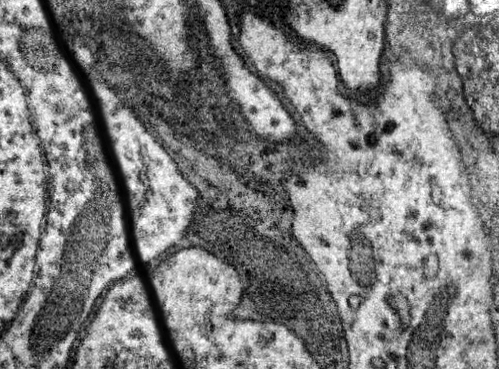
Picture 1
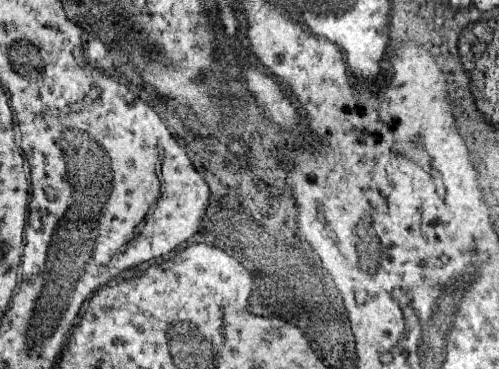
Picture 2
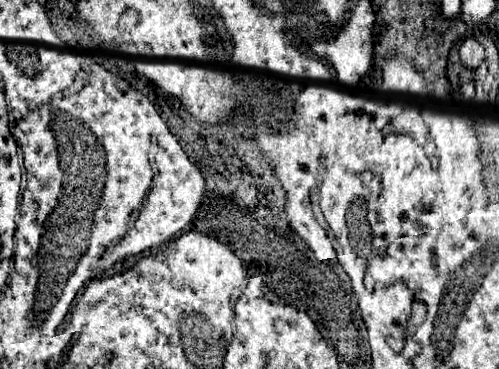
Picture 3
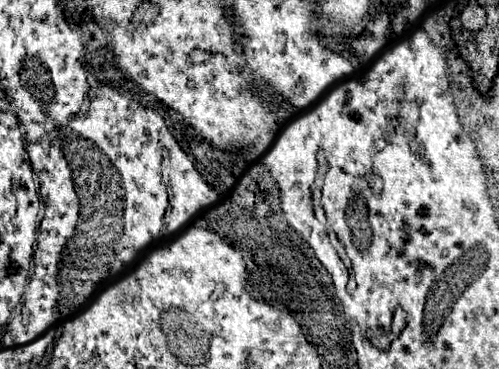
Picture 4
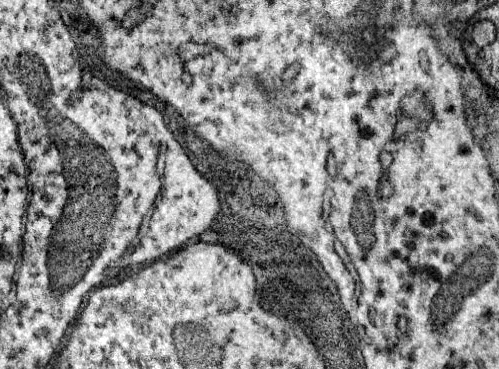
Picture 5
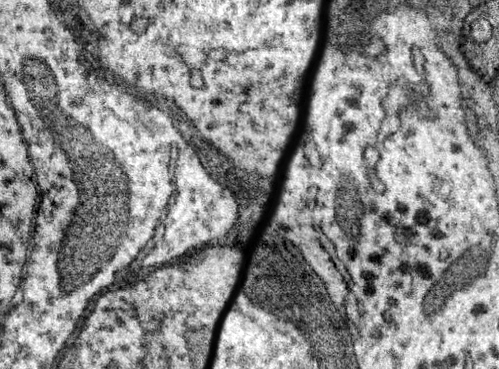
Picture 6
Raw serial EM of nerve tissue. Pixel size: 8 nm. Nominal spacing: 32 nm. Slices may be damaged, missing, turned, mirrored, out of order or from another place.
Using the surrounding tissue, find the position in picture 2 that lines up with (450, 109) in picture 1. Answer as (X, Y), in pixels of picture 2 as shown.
(454, 107)

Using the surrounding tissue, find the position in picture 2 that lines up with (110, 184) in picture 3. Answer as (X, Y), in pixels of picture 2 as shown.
(117, 195)

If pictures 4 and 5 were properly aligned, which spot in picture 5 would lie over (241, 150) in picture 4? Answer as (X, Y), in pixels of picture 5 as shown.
(236, 142)

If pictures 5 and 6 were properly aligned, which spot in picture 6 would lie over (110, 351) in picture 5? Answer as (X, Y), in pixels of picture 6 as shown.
(118, 353)

